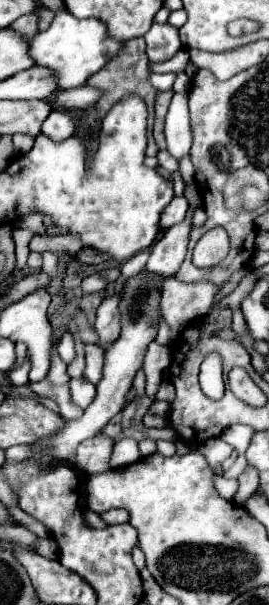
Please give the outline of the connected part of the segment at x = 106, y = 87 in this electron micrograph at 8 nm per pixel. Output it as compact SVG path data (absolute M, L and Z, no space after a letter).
M142 37L138 39L130 39L124 43L124 47L118 51L116 57L112 59L90 79L88 79L88 85L90 87L96 87L100 91L104 91L102 99L96 103L96 111L98 115L106 115L110 111L110 107L114 103L118 103L122 97L126 95L138 95L144 99L146 107L148 107L148 149L146 149L146 155L148 157L156 157L158 153L158 145L154 143L152 139L152 121L154 121L154 97L156 97L156 89L150 87L148 83L148 75L150 75L149 59L146 57L146 43Z

